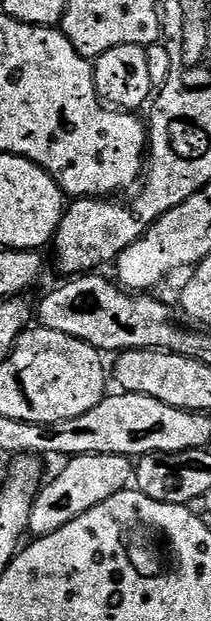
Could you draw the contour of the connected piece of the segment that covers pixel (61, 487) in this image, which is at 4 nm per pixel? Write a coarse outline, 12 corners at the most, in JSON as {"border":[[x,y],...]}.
{"border":[[72,457],[39,488],[35,538],[134,481],[131,458]]}

